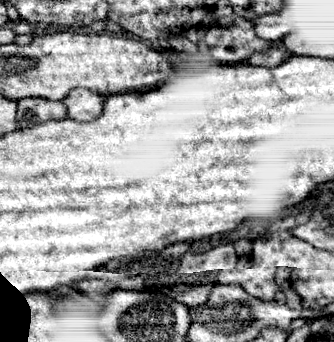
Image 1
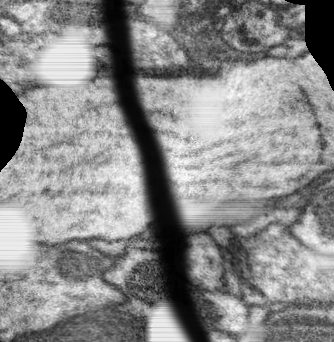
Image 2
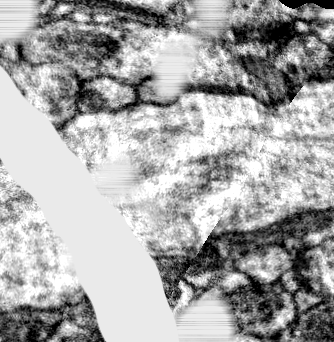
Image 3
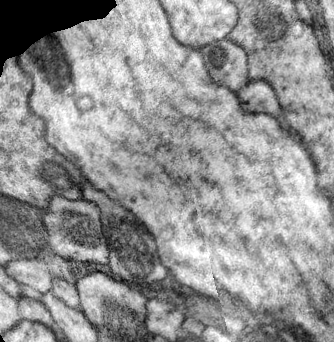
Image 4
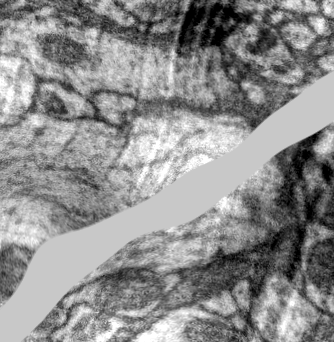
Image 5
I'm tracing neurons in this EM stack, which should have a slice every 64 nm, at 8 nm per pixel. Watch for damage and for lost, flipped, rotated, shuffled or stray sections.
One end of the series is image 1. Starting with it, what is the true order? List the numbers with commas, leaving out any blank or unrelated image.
1, 2, 3, 4, 5

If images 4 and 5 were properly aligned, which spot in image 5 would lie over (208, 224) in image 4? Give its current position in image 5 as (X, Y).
(207, 226)

